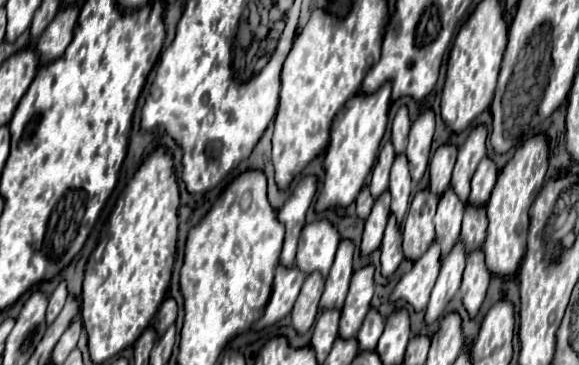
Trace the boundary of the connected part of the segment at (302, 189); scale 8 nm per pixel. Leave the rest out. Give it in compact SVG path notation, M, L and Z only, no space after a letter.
M306 176L302 182L296 186L292 196L286 200L286 204L278 210L278 220L286 226L286 238L284 238L284 248L280 256L280 264L292 268L294 258L296 258L296 246L300 232L304 228L304 218L306 210L316 195L316 178Z

